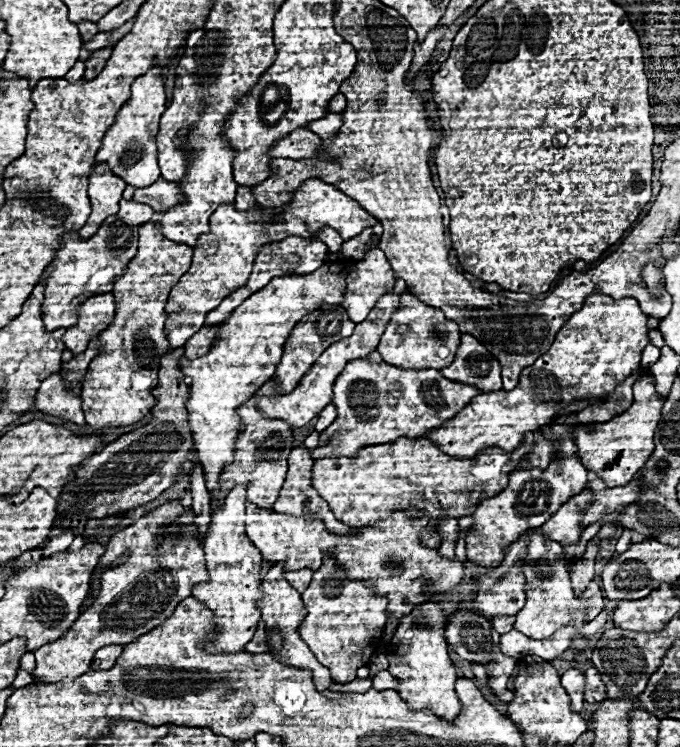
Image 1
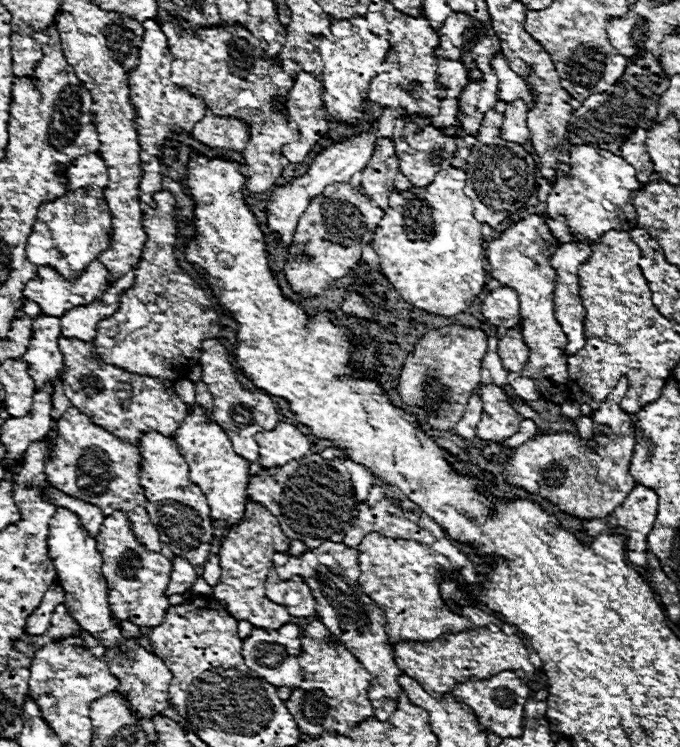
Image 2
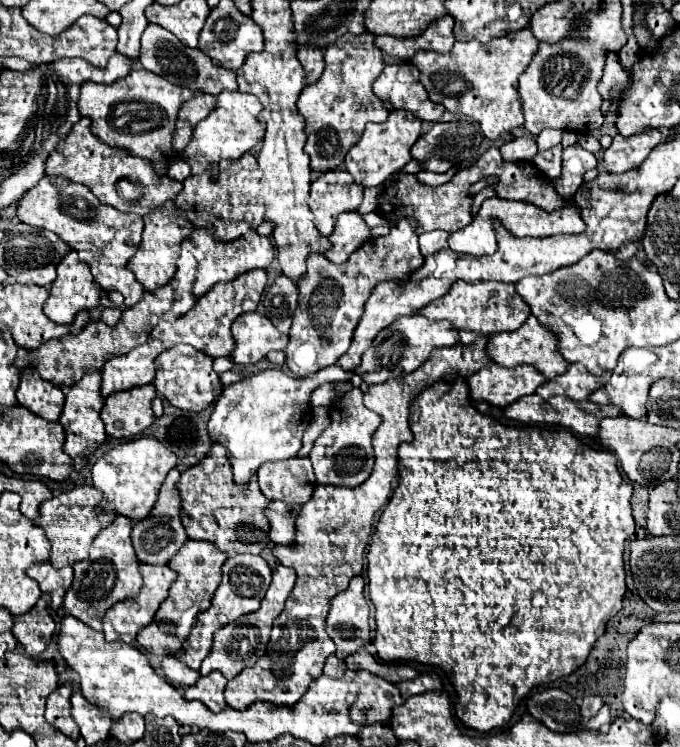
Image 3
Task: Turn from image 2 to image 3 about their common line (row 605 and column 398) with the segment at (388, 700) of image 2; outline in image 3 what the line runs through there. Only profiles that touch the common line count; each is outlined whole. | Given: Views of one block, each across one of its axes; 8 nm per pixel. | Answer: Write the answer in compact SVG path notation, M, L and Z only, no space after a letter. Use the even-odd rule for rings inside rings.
M422 314L416 316L398 316L388 328L384 328L372 342L372 346L364 352L362 364L356 372L362 376L366 384L380 384L396 376L404 376L416 370L430 358L430 352L438 346L454 346L458 340L458 330L448 322L428 320Z

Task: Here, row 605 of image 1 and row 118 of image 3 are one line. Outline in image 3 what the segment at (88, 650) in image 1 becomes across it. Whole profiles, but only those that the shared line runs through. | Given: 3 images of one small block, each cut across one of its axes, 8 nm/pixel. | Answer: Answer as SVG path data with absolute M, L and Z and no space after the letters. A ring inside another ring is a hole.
M136 66L124 80L116 80L112 84L84 82L78 100L78 110L82 116L92 118L92 130L102 142L126 148L140 158L170 160L176 154L172 142L178 112L182 104L194 96L204 96L204 92L170 84L158 74Z

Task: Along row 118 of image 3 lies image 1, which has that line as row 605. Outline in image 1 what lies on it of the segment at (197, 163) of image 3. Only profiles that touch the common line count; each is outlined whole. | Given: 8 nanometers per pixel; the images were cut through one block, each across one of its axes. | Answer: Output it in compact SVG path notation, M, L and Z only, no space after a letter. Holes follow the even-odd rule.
M236 485L226 494L224 506L216 508L212 502L212 524L210 532L204 540L204 554L208 562L210 582L202 582L192 590L192 598L200 600L208 610L212 610L212 624L218 628L218 634L204 644L208 654L238 654L244 652L246 642L252 640L256 624L260 620L258 600L262 596L260 590L260 568L262 556L260 550L248 540L244 532L244 514L246 510L246 485Z

